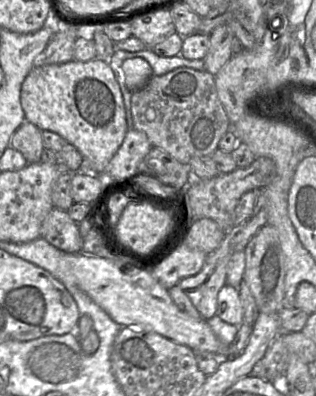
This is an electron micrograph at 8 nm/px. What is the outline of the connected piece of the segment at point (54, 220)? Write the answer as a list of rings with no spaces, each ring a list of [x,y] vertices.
[[[54,207],[41,225],[40,237],[65,253],[82,253],[83,240],[78,223],[70,218],[67,211]]]

